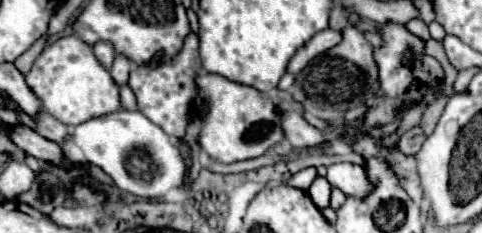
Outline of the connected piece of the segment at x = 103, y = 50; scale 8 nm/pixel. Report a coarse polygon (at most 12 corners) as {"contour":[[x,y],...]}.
{"contour":[[107,42],[93,46],[101,66],[111,70],[115,58],[113,46]]}

